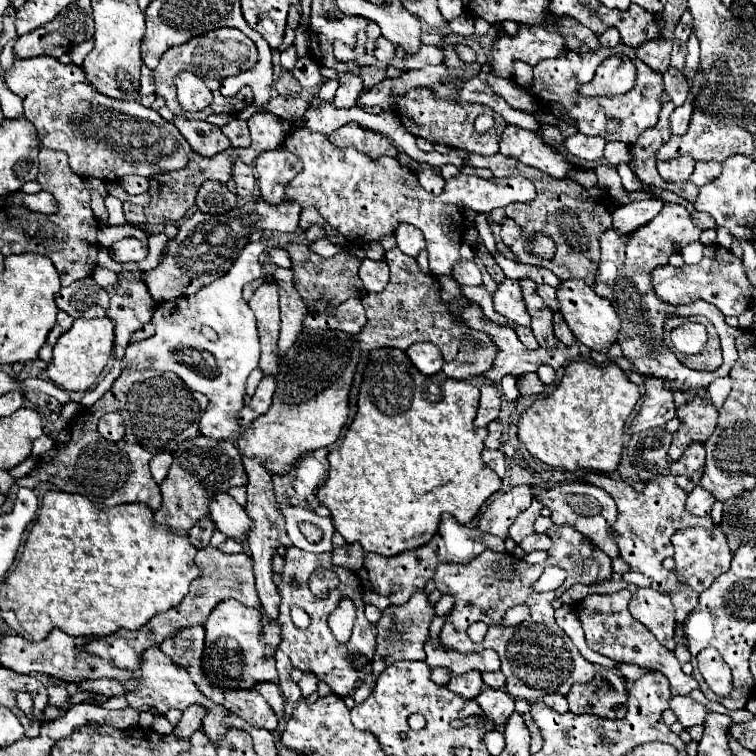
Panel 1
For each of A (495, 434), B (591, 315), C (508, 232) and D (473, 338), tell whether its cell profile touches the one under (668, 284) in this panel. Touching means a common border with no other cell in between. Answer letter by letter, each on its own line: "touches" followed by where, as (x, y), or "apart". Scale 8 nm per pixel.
A: apart
B: apart
C: apart
D: apart

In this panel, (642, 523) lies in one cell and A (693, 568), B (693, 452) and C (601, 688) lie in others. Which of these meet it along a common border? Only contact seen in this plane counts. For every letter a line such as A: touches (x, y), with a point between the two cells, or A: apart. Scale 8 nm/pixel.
A: touches (685, 528)
B: touches (677, 482)
C: apart

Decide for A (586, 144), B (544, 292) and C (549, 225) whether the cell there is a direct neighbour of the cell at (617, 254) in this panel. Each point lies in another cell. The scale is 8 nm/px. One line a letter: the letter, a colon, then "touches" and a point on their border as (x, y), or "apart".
A: apart
B: apart
C: touches (600, 254)

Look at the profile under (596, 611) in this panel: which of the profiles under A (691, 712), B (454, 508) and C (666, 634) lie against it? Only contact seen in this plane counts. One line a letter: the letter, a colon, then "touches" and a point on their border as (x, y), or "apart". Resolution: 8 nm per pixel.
A: touches (679, 695)
B: apart
C: touches (646, 627)

